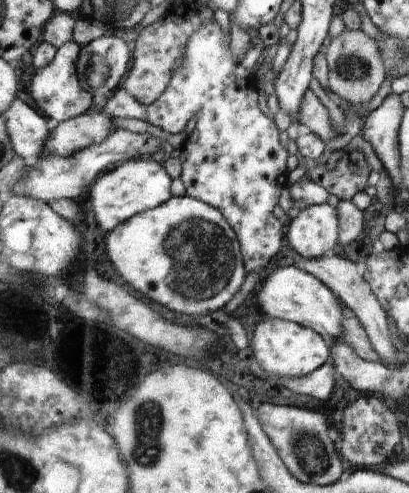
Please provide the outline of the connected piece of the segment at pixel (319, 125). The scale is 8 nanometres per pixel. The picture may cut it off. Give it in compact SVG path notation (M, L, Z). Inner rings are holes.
M307 89L306 95L303 97L297 121L301 124L302 130L312 132L325 143L340 135L331 125L328 110L310 89Z

